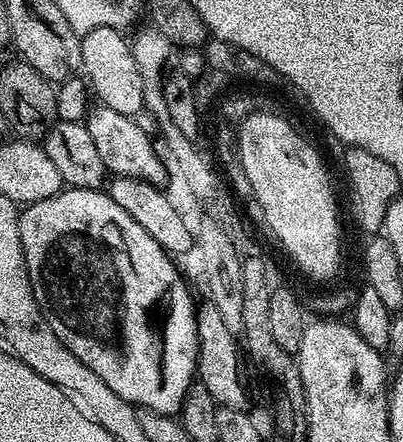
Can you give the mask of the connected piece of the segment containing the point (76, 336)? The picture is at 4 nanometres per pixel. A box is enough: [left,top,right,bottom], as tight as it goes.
[19,189,196,416]

